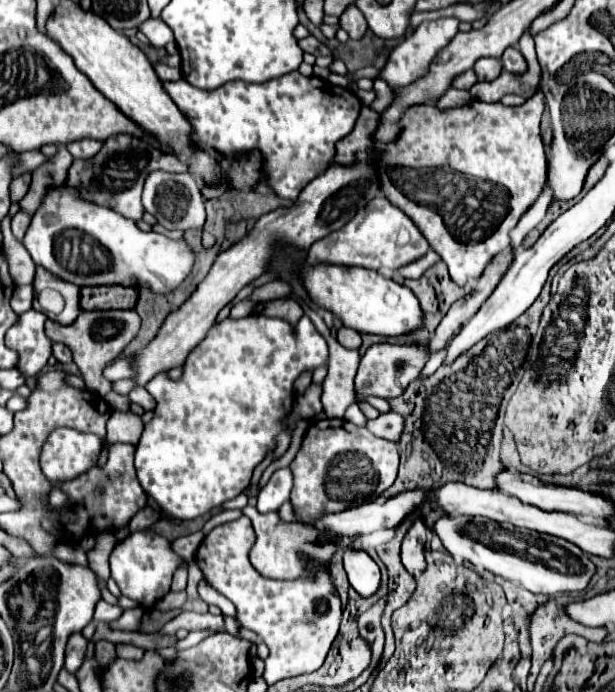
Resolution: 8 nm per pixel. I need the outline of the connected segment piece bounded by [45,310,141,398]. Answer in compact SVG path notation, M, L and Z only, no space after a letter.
M93 310L93 312L81 312L77 320L69 326L61 326L53 320L47 320L45 332L53 342L63 342L65 346L71 348L73 362L83 372L85 388L103 398L107 392L111 392L111 382L105 380L101 372L135 338L139 324L141 320L135 310Z

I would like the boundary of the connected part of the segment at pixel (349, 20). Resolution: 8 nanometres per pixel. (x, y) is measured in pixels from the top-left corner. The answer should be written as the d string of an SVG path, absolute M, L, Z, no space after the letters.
M349 4L345 8L345 12L341 14L341 28L353 38L353 40L359 40L365 30L367 30L367 22L365 22L365 16L363 12L355 6L355 4Z

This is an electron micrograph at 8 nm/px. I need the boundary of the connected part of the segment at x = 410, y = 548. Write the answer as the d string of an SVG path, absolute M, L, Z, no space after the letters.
M415 520L413 528L407 532L401 546L401 562L411 576L417 576L425 570L425 542L427 542L427 526L421 520Z

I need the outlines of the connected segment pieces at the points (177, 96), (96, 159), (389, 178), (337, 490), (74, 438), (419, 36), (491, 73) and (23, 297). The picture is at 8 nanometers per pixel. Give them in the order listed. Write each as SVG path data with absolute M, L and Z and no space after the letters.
M289 72L263 84L233 80L213 92L193 88L183 78L177 82L163 82L163 86L179 106L179 110L187 116L195 136L205 148L217 150L225 158L239 158L251 154L253 150L259 150L261 174L265 184L279 198L291 202L299 198L299 192L309 180L313 180L313 176L323 174L331 166L335 158L335 144L355 128L355 122L359 118L359 106L339 106L339 86L333 86L327 80L319 80L315 76L307 78L301 72Z
M117 134L111 136L103 142L101 150L87 158L87 160L73 160L65 186L75 188L79 196L87 202L107 206L121 216L139 222L143 220L143 204L141 204L141 192L143 192L143 182L147 174L155 170L165 170L165 172L187 172L187 166L181 164L175 156L161 152L155 144L151 144L147 138L131 136L131 134Z
M541 90L523 106L515 108L503 106L501 102L487 104L479 100L447 112L441 112L431 104L413 106L405 112L399 140L383 152L379 164L383 194L407 212L411 220L415 220L431 248L447 264L449 276L457 286L465 286L469 280L481 278L487 264L499 252L509 248L509 232L515 228L521 214L537 200L543 184L547 182L547 158L539 134L543 106Z
M317 420L307 430L299 452L291 462L291 472L295 476L295 486L291 492L293 512L301 522L315 522L327 514L337 514L349 510L351 506L361 506L365 502L371 502L395 482L397 466L399 466L399 454L393 442L377 438L367 428L359 428L347 420Z
M55 428L41 448L41 470L45 478L57 486L71 482L91 470L101 454L101 438L97 434L69 432Z
M439 18L439 20L425 20L417 26L413 36L407 36L393 52L391 58L387 62L387 66L381 70L381 78L387 80L391 88L399 86L399 84L409 84L413 82L413 78L421 76L427 68L427 64L431 64L431 60L437 56L435 52L439 52L441 48L445 48L453 36L459 32L459 20L457 18Z
M479 58L473 66L473 72L477 74L477 80L495 80L501 74L501 62L497 58Z
M17 286L15 288L15 294L11 298L11 308L17 312L17 314L23 314L27 310L33 308L33 286Z

